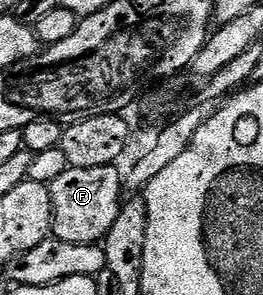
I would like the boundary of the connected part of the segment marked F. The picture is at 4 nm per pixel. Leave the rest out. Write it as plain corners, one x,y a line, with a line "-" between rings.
115,164
88,168
69,166
65,174
61,174
61,178
51,183
51,231
54,239
78,244
99,244
105,239
113,222
117,222
117,218
123,212
125,203
125,176
117,169

